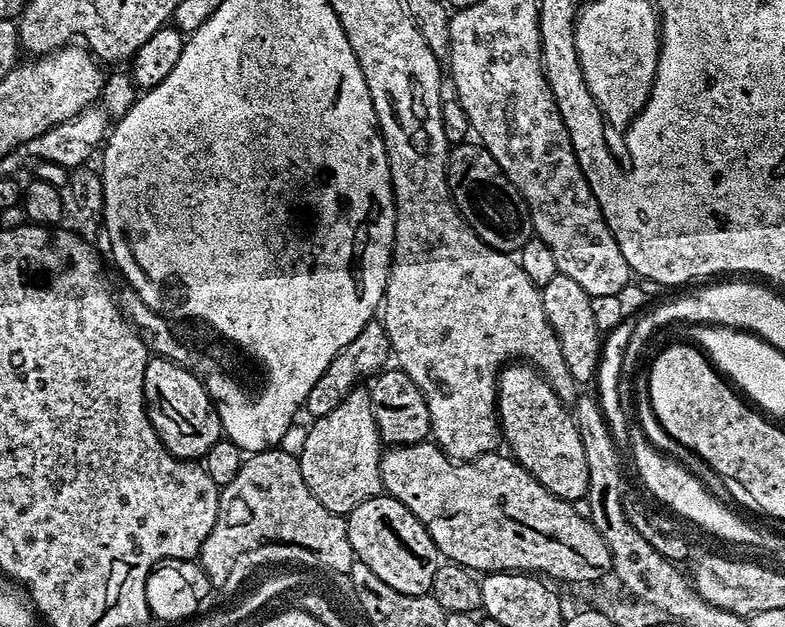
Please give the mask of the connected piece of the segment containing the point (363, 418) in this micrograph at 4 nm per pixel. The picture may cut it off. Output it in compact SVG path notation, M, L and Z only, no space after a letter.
M357 386L330 414L311 421L306 434L306 446L298 457L302 478L310 486L310 494L326 506L326 510L347 517L362 502L381 495L384 483L380 473L382 441L374 422L374 410L367 387Z

